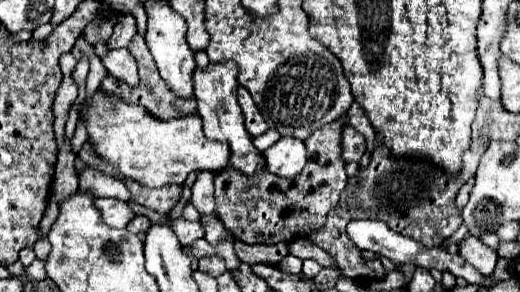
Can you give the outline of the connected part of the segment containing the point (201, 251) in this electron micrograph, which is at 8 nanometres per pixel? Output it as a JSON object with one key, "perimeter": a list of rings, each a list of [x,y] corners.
{"perimeter":[[[202,238],[202,240],[196,240],[196,242],[192,244],[192,253],[196,258],[201,259],[212,256],[214,254],[214,248],[210,248],[210,244]]]}

